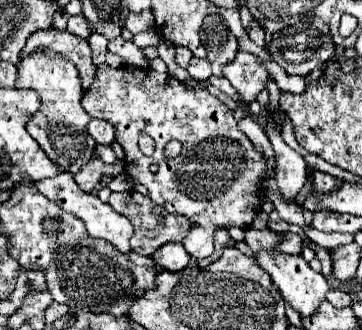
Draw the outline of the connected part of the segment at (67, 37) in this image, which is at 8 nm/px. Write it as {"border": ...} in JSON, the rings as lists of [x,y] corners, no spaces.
{"border":[[[53,27],[45,29],[45,31],[35,31],[31,37],[27,37],[27,45],[25,45],[23,53],[19,53],[19,61],[23,61],[25,57],[29,57],[31,53],[35,53],[39,49],[49,49],[49,51],[69,59],[79,71],[83,91],[89,89],[89,85],[93,83],[93,77],[95,77],[95,67],[91,63],[91,49],[89,49],[87,39],[75,37],[69,31],[59,31]]]}

